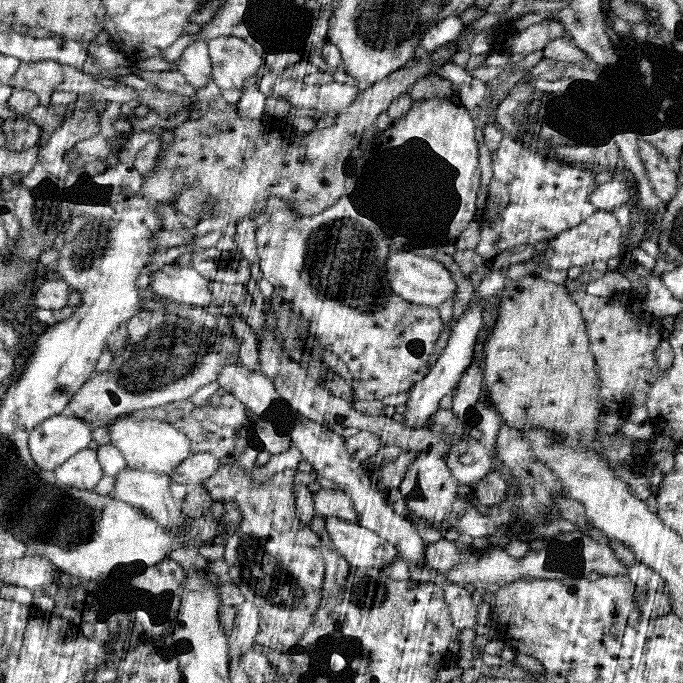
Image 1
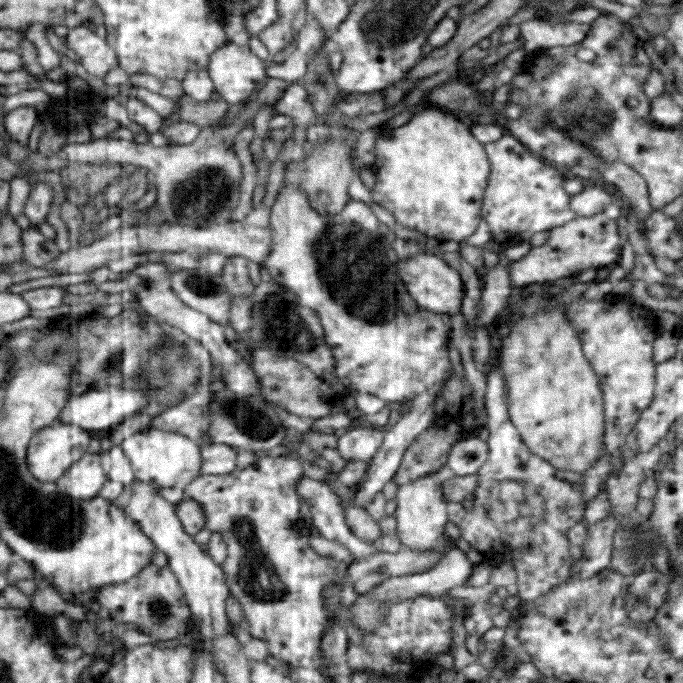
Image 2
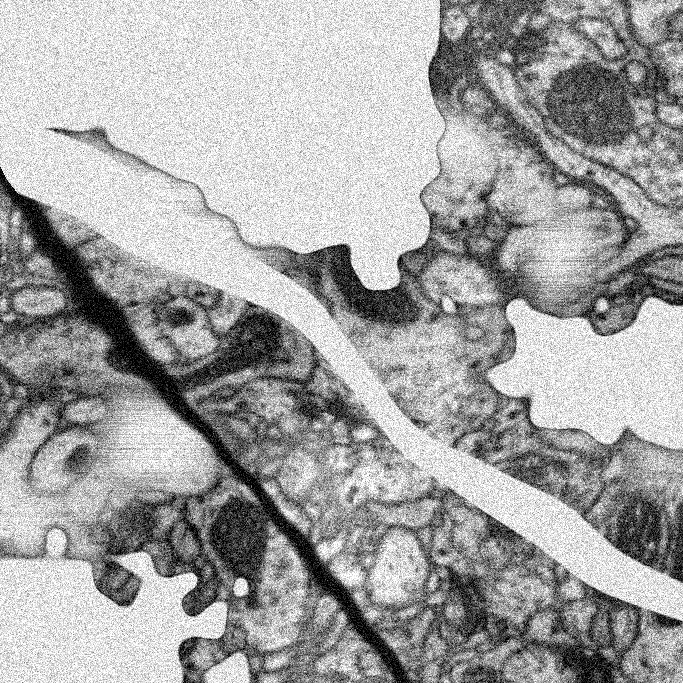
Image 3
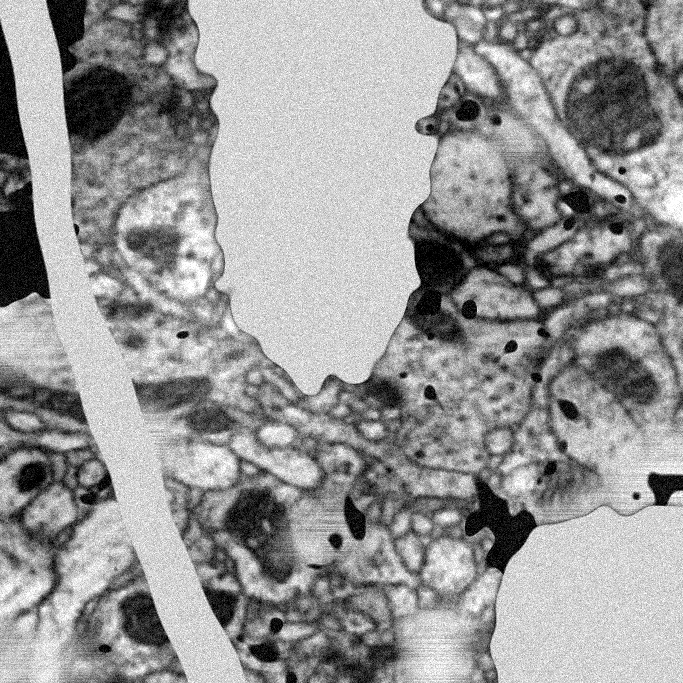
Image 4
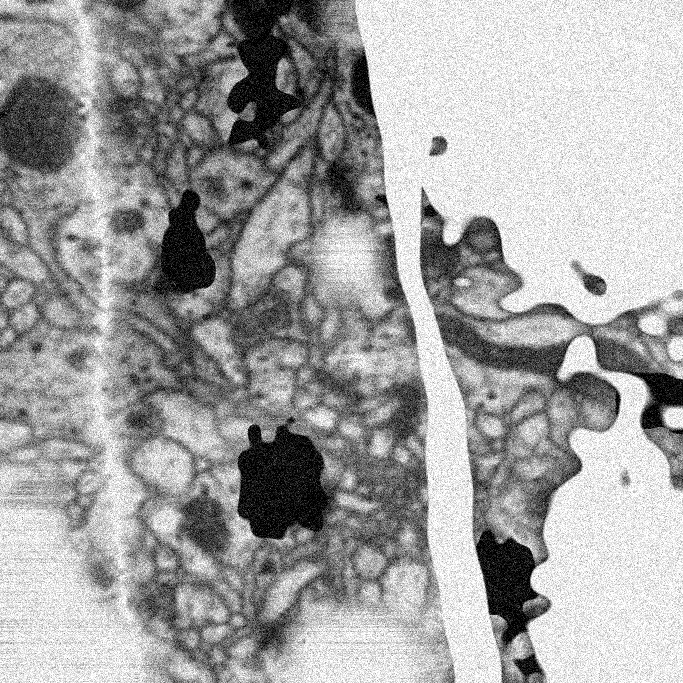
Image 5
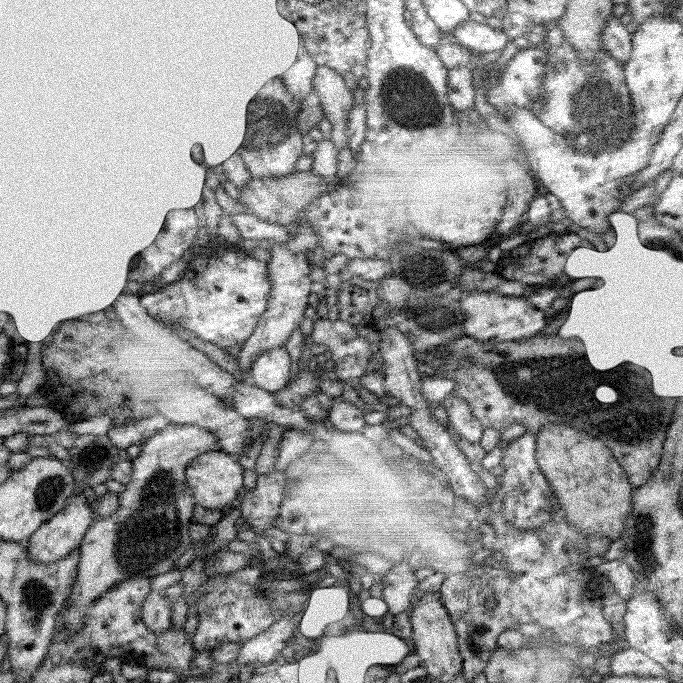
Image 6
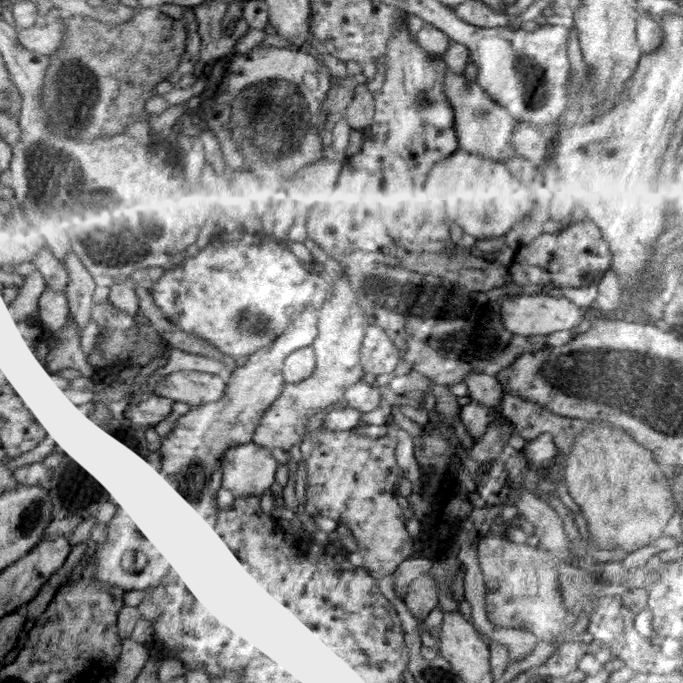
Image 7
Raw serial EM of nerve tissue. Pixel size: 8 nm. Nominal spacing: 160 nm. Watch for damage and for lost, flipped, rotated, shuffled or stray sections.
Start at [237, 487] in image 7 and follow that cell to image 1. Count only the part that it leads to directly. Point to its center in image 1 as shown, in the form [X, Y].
[147, 444]

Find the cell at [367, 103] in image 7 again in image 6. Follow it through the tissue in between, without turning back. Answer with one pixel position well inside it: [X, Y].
[337, 100]

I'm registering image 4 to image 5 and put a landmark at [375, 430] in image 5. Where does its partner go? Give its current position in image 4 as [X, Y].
[424, 435]

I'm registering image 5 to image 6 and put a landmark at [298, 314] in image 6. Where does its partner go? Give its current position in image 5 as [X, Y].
[268, 303]

